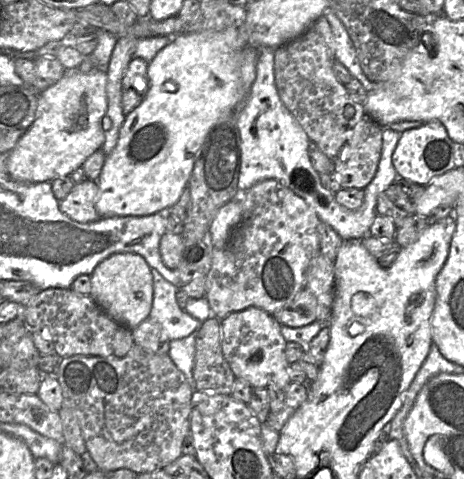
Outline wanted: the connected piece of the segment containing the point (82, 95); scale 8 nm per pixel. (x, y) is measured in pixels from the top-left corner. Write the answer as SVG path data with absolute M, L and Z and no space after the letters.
M67 69L56 83L39 93L34 122L6 155L6 171L10 178L23 183L51 182L58 177L69 176L90 155L102 148L105 141L102 120L108 107L107 80L106 71Z

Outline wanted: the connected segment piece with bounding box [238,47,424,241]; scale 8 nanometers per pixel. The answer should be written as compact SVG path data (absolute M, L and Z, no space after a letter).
M270 47L256 48L256 78L238 116L238 129L241 142L241 162L238 179L238 192L244 193L255 184L275 179L300 196L316 212L321 220L331 226L345 240L361 240L369 235L369 230L377 216L377 199L380 193L400 178L392 164L392 154L401 133L424 124L421 121L399 121L382 126L382 150L377 171L371 182L364 188L361 206L349 210L340 205L335 194L321 184L320 174L313 168L309 157L310 139L288 108L282 102L275 82L274 51Z

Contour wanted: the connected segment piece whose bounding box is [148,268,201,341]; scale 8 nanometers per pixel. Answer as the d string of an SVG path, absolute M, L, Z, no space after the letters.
M151 268L151 272L153 276L153 302L148 318L161 326L169 341L189 336L201 326L201 322L178 305L176 293L179 288L167 281L156 269Z

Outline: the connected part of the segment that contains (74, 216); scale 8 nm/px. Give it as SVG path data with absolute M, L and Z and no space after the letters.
M85 179L74 185L70 193L59 202L59 207L66 216L76 222L94 222L100 218L94 205L97 196L96 181Z

